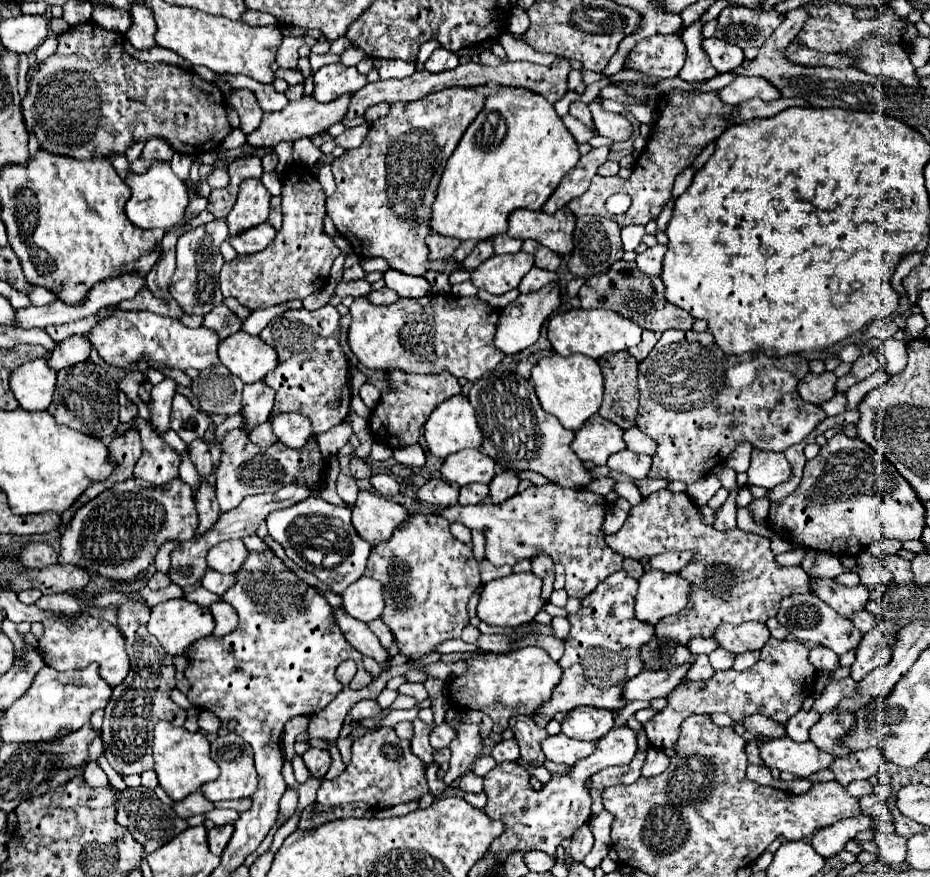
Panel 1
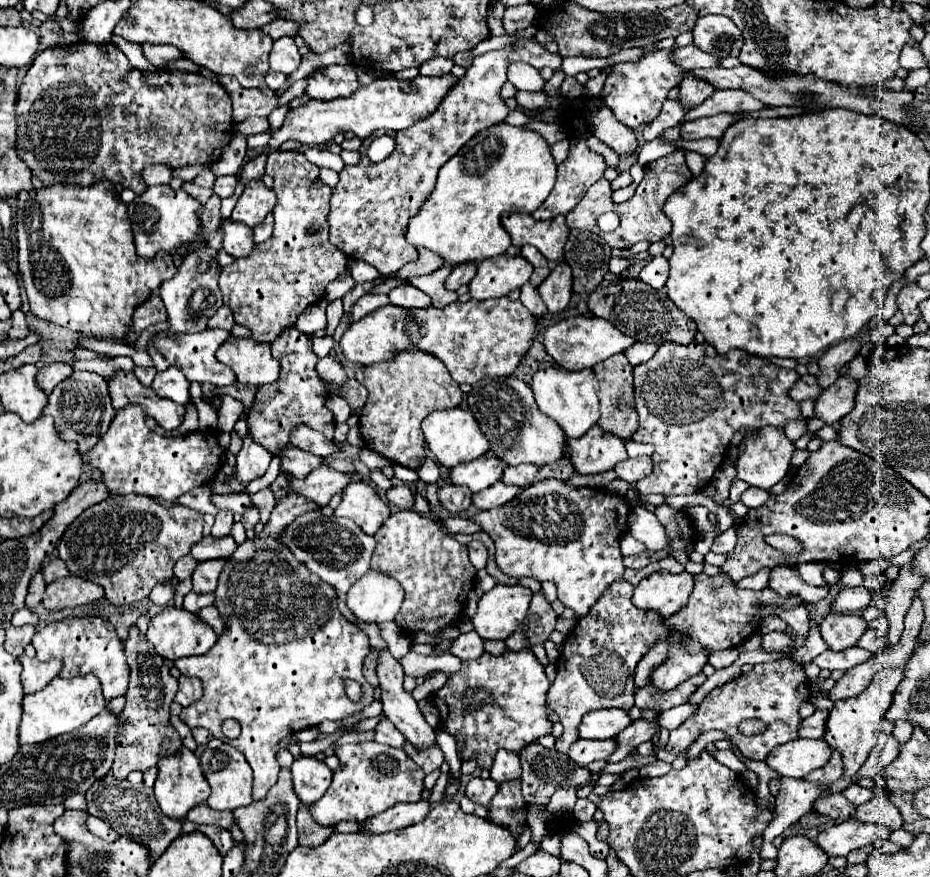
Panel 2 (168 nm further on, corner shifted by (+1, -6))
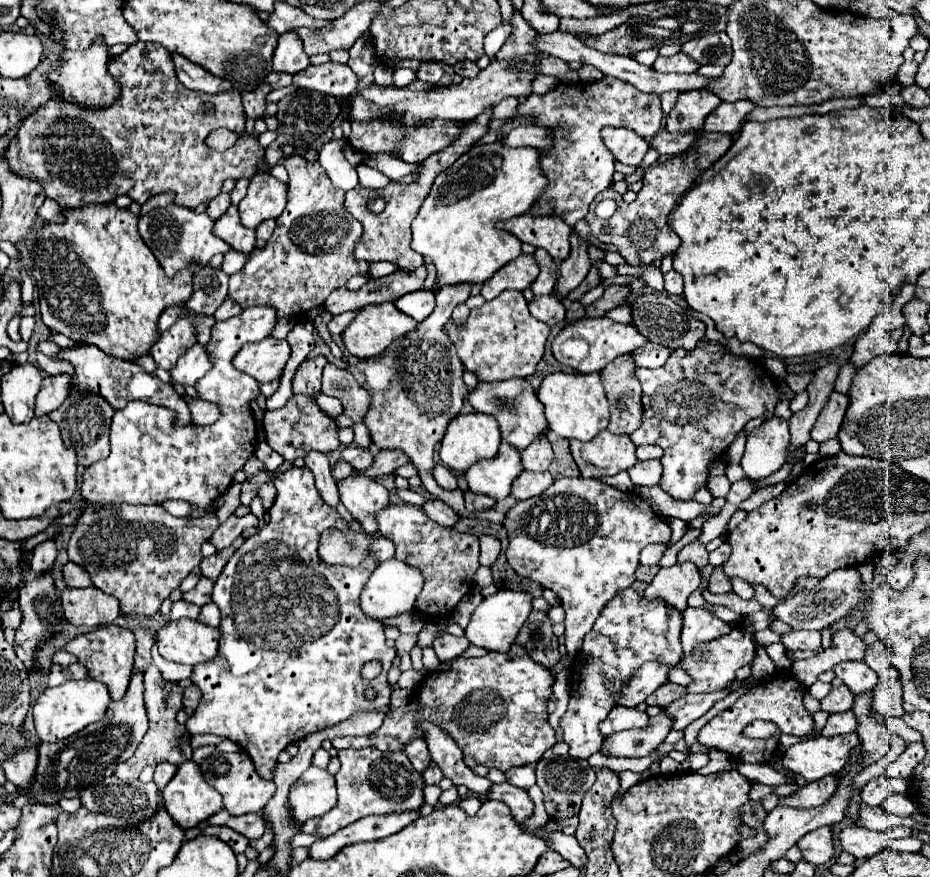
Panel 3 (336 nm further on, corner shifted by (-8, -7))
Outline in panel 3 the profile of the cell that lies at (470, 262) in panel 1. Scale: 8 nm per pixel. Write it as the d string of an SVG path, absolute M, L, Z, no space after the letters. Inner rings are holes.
M463 283L463 287L437 289L435 311L425 321L421 321L415 331L391 343L391 347L387 347L387 351L373 361L373 365L379 365L379 367L391 367L391 377L385 387L373 387L371 383L367 383L365 373L361 369L361 361L359 365L347 367L347 369L353 373L357 383L361 383L361 387L371 391L371 405L365 415L365 425L371 433L373 443L381 449L399 449L399 451L403 449L409 461L417 467L425 491L441 499L443 503L447 503L457 515L501 523L505 517L503 513L497 513L495 509L491 509L491 511L473 515L465 509L463 495L459 491L443 491L431 477L431 471L437 465L433 461L435 445L443 439L447 423L459 415L463 407L463 399L469 393L467 385L463 383L463 363L455 353L455 345L443 333L443 325L451 319L453 307L469 299L471 287L473 287L471 283Z

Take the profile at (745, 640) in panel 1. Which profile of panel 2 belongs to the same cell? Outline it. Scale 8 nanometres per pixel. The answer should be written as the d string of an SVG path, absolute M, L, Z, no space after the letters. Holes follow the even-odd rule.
M768 632L762 636L762 646L768 652L780 652L794 646L794 636L788 632Z

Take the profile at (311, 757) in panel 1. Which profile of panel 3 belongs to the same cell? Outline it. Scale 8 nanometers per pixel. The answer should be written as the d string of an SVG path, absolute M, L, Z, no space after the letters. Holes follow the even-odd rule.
M311 765L291 787L289 807L297 823L305 823L311 817L325 815L337 803L335 777L327 769Z

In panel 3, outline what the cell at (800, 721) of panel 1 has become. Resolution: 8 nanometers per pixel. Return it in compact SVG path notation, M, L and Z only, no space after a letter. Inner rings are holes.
M853 711L847 713L835 713L829 715L825 729L821 731L823 737L837 737L837 735L847 735L853 733L857 729L857 719L853 715Z

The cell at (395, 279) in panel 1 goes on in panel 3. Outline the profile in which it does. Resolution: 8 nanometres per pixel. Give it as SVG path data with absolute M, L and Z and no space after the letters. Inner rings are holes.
M413 291L411 295L403 295L395 301L395 307L415 321L427 319L435 309L435 293L433 291Z

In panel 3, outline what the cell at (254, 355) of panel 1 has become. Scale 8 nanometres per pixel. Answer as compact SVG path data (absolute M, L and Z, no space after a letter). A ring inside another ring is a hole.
M267 337L257 343L247 343L239 349L233 365L255 377L259 383L269 383L281 377L285 363L289 361L289 343Z

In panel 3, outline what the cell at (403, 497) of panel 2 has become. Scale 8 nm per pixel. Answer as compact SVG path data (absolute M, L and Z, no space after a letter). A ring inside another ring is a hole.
M427 499L421 507L435 523L441 523L445 527L451 527L451 523L455 523L459 519L459 515L455 515L455 511L451 507L447 507L443 501L439 499Z

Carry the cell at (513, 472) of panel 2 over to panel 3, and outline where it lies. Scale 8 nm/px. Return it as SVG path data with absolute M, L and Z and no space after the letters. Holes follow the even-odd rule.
M547 439L533 441L525 451L521 451L521 463L525 471L547 471L551 461L553 461L553 451Z

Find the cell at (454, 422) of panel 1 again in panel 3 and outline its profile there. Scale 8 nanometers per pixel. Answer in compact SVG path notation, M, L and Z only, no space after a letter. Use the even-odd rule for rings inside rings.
M469 413L469 415L457 415L445 431L445 437L441 441L441 461L445 467L449 467L451 471L467 471L473 463L477 463L479 459L485 457L493 457L499 449L501 443L501 435L499 435L499 425L495 423L495 419L491 419L489 415L483 413Z

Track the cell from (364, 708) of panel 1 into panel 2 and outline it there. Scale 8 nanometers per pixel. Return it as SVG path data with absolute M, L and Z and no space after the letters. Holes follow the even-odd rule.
M382 720L378 726L376 726L376 740L380 742L380 744L388 744L388 746L392 746L392 748L404 748L404 742L406 742L406 738L404 738L404 734L402 732L398 732L398 728L390 722L390 720Z

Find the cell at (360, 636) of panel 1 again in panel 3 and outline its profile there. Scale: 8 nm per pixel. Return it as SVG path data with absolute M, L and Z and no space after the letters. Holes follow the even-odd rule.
M419 723L423 731L423 739L431 751L431 759L439 765L443 775L453 781L453 785L465 785L469 791L477 793L477 797L487 799L487 791L491 781L477 777L463 761L463 753L457 743L447 735L447 731L439 731L435 723Z

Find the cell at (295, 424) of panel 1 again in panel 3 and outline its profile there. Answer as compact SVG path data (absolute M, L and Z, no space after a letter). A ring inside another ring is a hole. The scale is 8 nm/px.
M357 445L343 447L341 459L351 463L351 467L355 467L355 469L365 469L365 467L369 467L373 463L373 455L367 449L361 449Z

